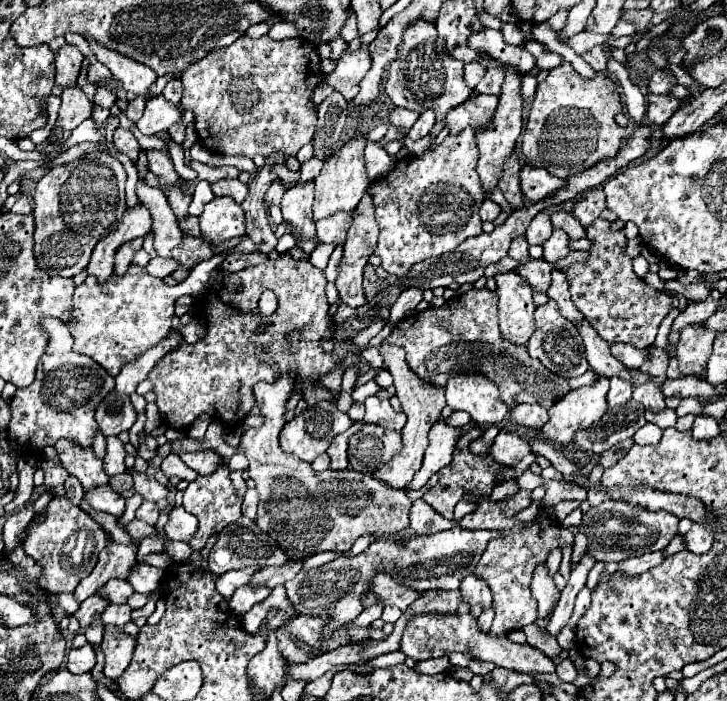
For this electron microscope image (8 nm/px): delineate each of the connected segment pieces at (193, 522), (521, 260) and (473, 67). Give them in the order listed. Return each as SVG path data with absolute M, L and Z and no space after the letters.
M174 507L170 511L170 521L166 525L168 537L174 541L190 541L198 531L198 519L190 515L184 507Z
M516 237L516 239L512 241L512 245L510 245L510 253L508 253L508 255L510 255L512 259L516 259L520 267L522 267L522 265L526 265L526 261L530 259L526 239L524 239L524 237Z
M468 63L468 65L464 65L464 81L466 81L472 89L480 83L480 79L484 77L484 73L486 73L486 69L484 69L480 63Z

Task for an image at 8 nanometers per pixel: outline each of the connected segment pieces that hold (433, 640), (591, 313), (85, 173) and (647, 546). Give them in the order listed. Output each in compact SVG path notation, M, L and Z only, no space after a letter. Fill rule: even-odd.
M470 613L450 615L450 617L438 617L438 615L414 617L404 629L400 651L404 651L404 655L412 657L414 661L450 655L452 651L470 651L472 657L480 661L492 661L498 667L506 667L518 673L556 673L556 665L546 653L530 645L516 645L508 637L500 639L500 637L492 637L490 633L482 633L476 625L476 619Z
M598 219L586 229L586 237L592 239L590 261L574 263L566 269L572 301L582 311L586 321L608 343L630 343L638 349L652 345L658 333L658 325L672 311L672 297L656 291L644 279L632 271L632 259L622 251L626 243L624 231L610 231L610 221Z
M104 151L88 153L72 163L52 167L38 181L34 193L34 255L42 271L58 277L74 277L86 269L94 245L106 237L106 233L114 231L126 213L124 183L126 173L122 163ZM66 213L74 217L70 223L62 219Z
M606 499L584 513L582 525L578 529L588 537L588 549L584 555L604 563L620 563L636 555L664 549L678 533L678 517L670 515L668 511L650 511L626 501Z

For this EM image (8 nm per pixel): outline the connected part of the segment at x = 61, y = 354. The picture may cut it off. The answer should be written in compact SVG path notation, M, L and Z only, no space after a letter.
M42 317L40 327L48 335L48 345L40 357L34 383L18 389L10 401L12 419L8 423L8 435L18 445L34 447L38 451L46 445L56 445L58 439L70 439L88 449L98 431L94 411L114 389L114 377L94 359L72 351L72 335L66 325L56 325L54 317Z

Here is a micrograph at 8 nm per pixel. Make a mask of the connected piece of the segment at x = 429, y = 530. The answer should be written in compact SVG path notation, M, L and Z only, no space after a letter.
M420 497L412 503L412 511L410 511L410 529L416 535L432 535L436 531L444 531L454 527L454 521L442 519L438 513L434 513L434 509Z

